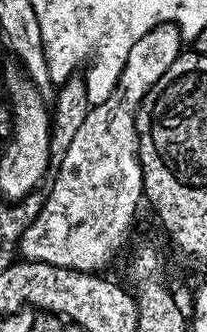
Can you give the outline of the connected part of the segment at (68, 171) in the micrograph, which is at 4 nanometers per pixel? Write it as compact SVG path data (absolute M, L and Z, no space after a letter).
M157 24L144 31L137 43L129 47L129 55L122 58L121 68L110 86L111 94L104 101L99 101L96 105L94 102L88 108L85 123L81 123L77 135L73 135L69 151L65 151L65 155L58 158L57 168L54 170L55 178L54 173L50 178L51 190L47 197L42 198L41 211L29 223L19 240L17 253L22 260L75 269L78 273L103 271L110 263L111 256L122 245L135 221L139 201L144 200L143 168L139 162L139 136L135 117L153 83L157 83L157 79L161 79L161 75L165 75L165 71L169 71L169 67L179 58L181 40L180 29L175 24Z

